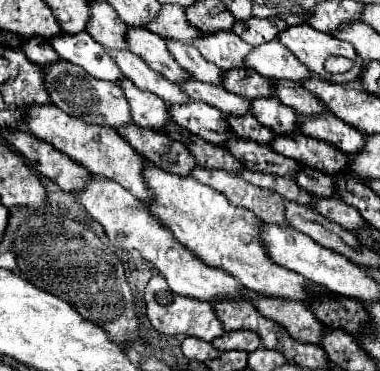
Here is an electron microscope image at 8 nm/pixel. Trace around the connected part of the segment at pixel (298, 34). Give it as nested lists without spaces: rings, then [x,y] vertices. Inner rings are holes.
[[[296,24],[288,26],[278,34],[278,40],[314,74],[318,74],[324,80],[330,80],[334,84],[344,84],[350,80],[358,80],[364,68],[364,60],[358,58],[350,42],[342,42],[326,32],[316,32],[310,26]],[[328,56],[346,56],[352,58],[354,66],[344,74],[330,74],[324,70],[324,60]]]

